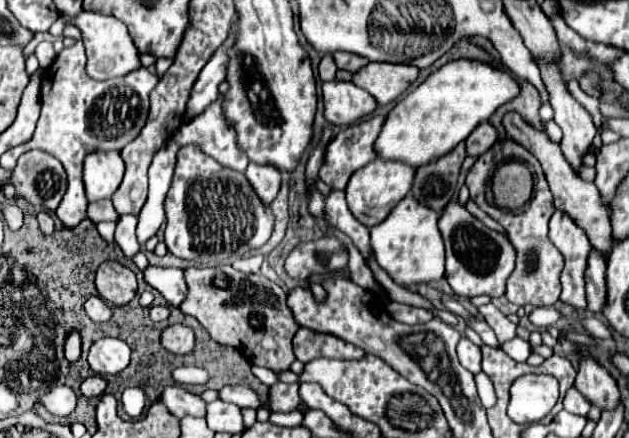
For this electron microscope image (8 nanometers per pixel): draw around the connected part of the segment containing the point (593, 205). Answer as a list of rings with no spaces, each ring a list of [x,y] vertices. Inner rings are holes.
[[[511,112],[503,118],[503,126],[509,134],[511,140],[523,144],[539,162],[541,168],[545,172],[545,178],[549,182],[549,188],[555,196],[555,208],[561,210],[563,214],[569,214],[569,218],[573,218],[573,222],[577,222],[577,226],[581,226],[589,238],[589,244],[593,246],[593,250],[601,252],[603,258],[607,258],[609,250],[613,248],[613,236],[611,236],[611,222],[609,222],[609,210],[601,204],[597,188],[593,182],[585,182],[579,178],[579,174],[571,168],[571,164],[567,162],[567,158],[561,152],[561,146],[551,142],[549,136],[545,132],[539,132],[535,128],[531,128],[519,114]]]

